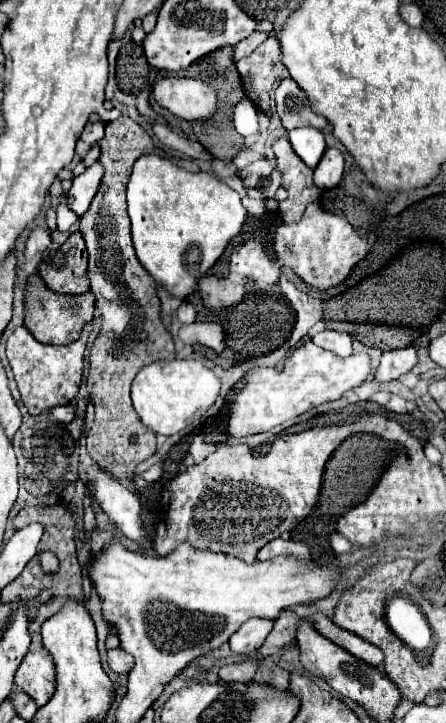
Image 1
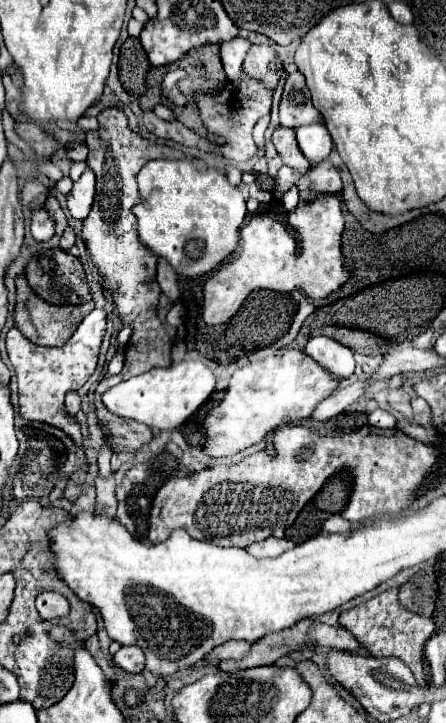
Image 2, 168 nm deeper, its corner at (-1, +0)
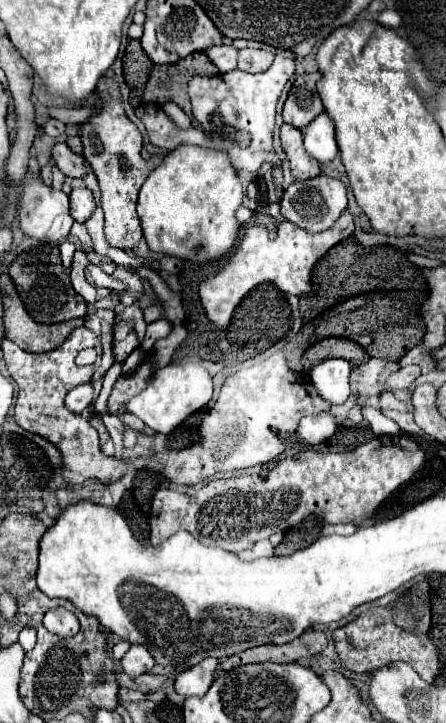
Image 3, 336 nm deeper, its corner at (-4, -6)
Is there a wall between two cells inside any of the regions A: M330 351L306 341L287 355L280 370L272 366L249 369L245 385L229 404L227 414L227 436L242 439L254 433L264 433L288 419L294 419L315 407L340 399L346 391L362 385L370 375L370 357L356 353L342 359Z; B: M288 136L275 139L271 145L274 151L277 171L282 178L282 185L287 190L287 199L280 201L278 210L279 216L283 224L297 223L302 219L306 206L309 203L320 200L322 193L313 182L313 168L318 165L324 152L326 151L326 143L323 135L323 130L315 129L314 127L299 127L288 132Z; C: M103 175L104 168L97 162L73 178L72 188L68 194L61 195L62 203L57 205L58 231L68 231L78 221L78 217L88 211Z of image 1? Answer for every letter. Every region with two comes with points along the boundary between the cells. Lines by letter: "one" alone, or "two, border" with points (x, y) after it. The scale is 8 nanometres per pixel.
A: one
B: two, border (287, 136), (291, 148), (312, 168)
C: two, border (67, 194), (67, 206), (77, 217)

